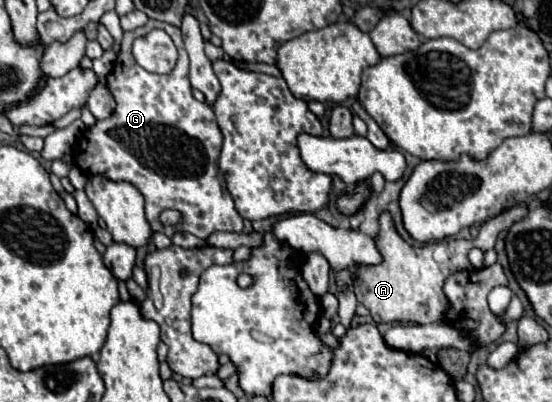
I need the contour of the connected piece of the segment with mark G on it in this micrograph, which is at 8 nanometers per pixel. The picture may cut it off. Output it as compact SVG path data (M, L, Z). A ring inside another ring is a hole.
M149 21L145 27L129 31L123 35L121 41L121 51L117 55L117 63L113 71L107 75L107 87L115 97L117 107L107 119L95 121L95 125L87 127L83 135L79 137L79 143L73 151L73 161L75 165L85 173L85 175L101 175L111 181L127 181L133 187L139 189L139 193L145 197L145 213L147 221L151 223L153 231L165 233L167 237L173 237L175 233L191 233L199 239L207 239L215 231L231 231L231 233L241 233L243 231L243 217L235 211L233 199L221 185L221 175L217 169L217 157L223 145L223 135L221 129L217 127L215 113L209 103L199 103L193 97L193 89L189 83L189 59L187 51L183 47L183 37L181 29L173 27L163 21ZM153 29L163 29L175 43L179 51L179 61L177 67L167 73L167 75L157 75L145 71L133 57L131 53L131 41L137 37L153 31ZM163 209L179 209L183 213L183 221L175 227L165 227L159 223L159 213Z

